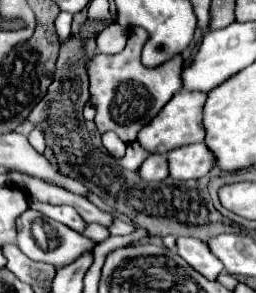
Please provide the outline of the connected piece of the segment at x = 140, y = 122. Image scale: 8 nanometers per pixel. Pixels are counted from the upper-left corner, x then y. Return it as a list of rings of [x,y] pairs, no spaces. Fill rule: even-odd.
[[[133,28],[127,46],[119,54],[95,54],[89,62],[89,92],[95,106],[95,126],[101,134],[115,132],[125,144],[135,142],[143,126],[147,126],[175,92],[183,88],[183,60],[175,56],[161,68],[145,68],[141,64],[141,48],[149,34],[143,28]]]

